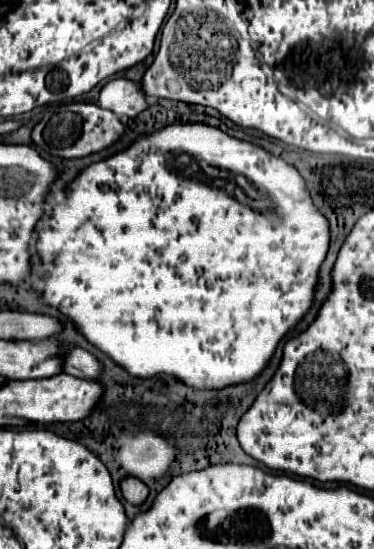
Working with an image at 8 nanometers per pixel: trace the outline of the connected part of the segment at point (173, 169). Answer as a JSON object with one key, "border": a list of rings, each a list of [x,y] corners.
{"border":[[[173,123],[143,133],[125,151],[91,163],[65,187],[57,205],[53,205],[51,219],[37,237],[37,251],[45,269],[41,301],[57,307],[93,347],[107,353],[131,377],[151,379],[165,373],[197,391],[221,391],[229,385],[257,379],[267,369],[287,331],[293,331],[313,307],[321,263],[329,253],[329,237],[329,221],[315,207],[307,183],[295,165],[271,155],[259,145],[235,139],[217,127],[205,123]]]}

